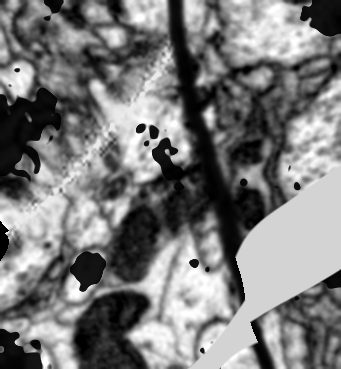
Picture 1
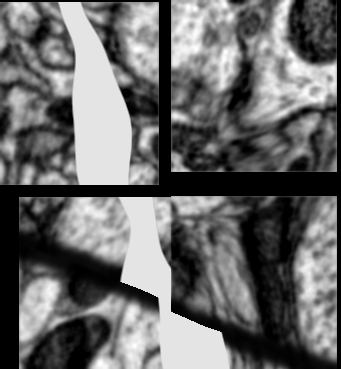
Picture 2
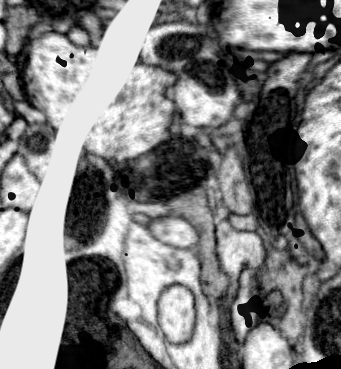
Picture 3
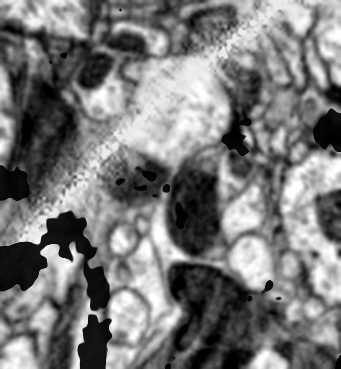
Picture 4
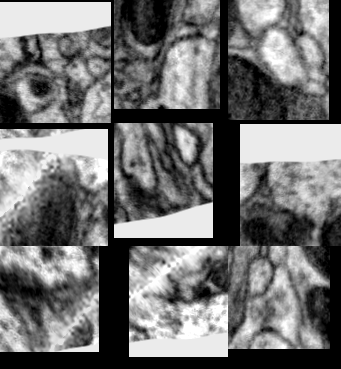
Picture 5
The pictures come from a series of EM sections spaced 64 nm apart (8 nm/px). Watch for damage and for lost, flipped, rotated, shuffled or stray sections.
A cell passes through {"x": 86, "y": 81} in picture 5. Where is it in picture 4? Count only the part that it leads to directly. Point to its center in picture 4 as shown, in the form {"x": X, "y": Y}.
{"x": 278, "y": 146}

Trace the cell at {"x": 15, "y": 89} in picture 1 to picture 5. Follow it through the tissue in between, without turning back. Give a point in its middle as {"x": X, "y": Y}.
{"x": 186, "y": 142}

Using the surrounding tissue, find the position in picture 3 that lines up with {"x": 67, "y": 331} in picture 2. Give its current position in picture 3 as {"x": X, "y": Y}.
{"x": 78, "y": 269}

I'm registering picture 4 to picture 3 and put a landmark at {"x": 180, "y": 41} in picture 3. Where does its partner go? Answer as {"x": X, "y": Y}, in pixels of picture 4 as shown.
{"x": 123, "y": 38}

